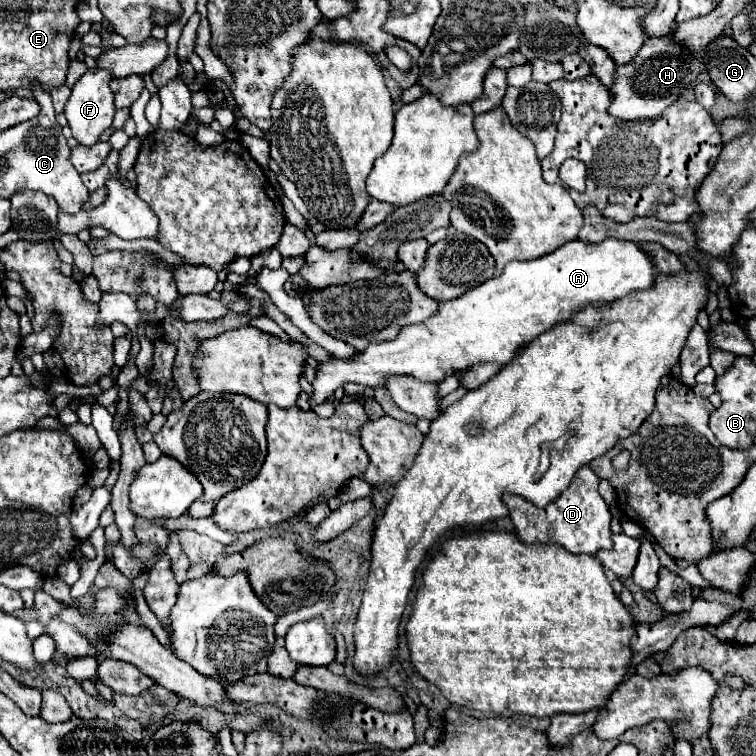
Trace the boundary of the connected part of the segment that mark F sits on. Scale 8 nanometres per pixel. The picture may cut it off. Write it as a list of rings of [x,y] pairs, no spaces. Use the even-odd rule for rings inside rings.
[[[87,70],[73,86],[71,96],[65,104],[65,116],[71,128],[73,138],[81,144],[81,146],[93,146],[99,142],[99,136],[111,128],[113,124],[113,116],[115,116],[115,106],[113,106],[113,92],[109,88],[111,82],[111,74],[107,70]]]

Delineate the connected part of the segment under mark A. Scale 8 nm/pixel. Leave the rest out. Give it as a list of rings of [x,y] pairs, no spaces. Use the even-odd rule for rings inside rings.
[[[615,238],[603,240],[599,244],[585,244],[579,240],[571,240],[543,258],[535,258],[529,262],[511,262],[503,268],[499,276],[483,282],[479,288],[465,292],[455,300],[439,304],[435,316],[427,318],[421,324],[409,324],[407,328],[401,328],[395,340],[369,344],[363,352],[351,356],[351,360],[329,356],[329,360],[321,362],[315,372],[315,380],[311,384],[313,402],[323,404],[337,388],[345,386],[347,382],[355,382],[365,388],[385,388],[389,376],[413,376],[421,382],[441,384],[447,376],[465,372],[475,364],[495,362],[499,366],[505,366],[515,358],[519,348],[527,346],[549,328],[569,320],[579,310],[597,304],[599,300],[615,302],[633,290],[651,288],[653,282],[651,268],[653,262],[649,254],[645,254],[635,242]]]

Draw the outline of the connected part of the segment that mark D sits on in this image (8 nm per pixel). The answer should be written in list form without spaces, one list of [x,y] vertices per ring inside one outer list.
[[[581,466],[569,484],[569,488],[555,498],[555,502],[545,508],[533,506],[529,500],[505,494],[503,502],[509,508],[509,516],[515,524],[515,532],[523,542],[543,542],[543,544],[561,544],[571,554],[597,554],[603,548],[612,548],[612,532],[610,530],[611,513],[605,500],[597,492],[599,478],[591,472],[589,466]]]

